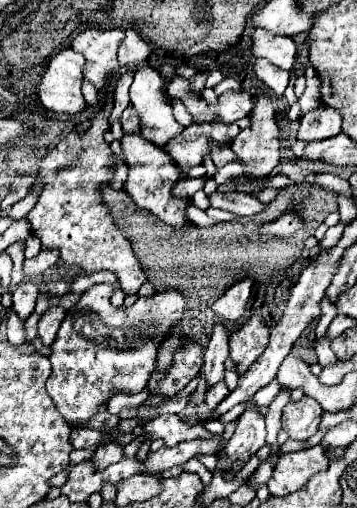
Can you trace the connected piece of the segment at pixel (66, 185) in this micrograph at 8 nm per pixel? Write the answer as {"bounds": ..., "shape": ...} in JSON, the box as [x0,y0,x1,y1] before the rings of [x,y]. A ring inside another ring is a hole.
{"bounds":[27,84,147,296],"shape":[[[113,84],[103,90],[103,108],[89,120],[91,126],[85,134],[77,134],[71,130],[57,150],[51,150],[39,168],[39,174],[45,180],[45,186],[39,194],[37,204],[27,214],[33,234],[39,236],[41,248],[57,248],[61,252],[61,260],[57,266],[49,268],[43,274],[47,282],[47,292],[53,296],[61,296],[69,290],[69,282],[79,274],[91,274],[97,270],[109,270],[119,278],[123,292],[135,294],[141,284],[147,280],[139,260],[135,258],[129,242],[113,224],[109,210],[101,202],[99,184],[111,180],[111,150],[103,138],[103,132],[109,130],[107,118],[113,110]],[[55,170],[65,170],[61,174],[53,174]],[[59,266],[67,266],[67,272],[57,274]]]}

